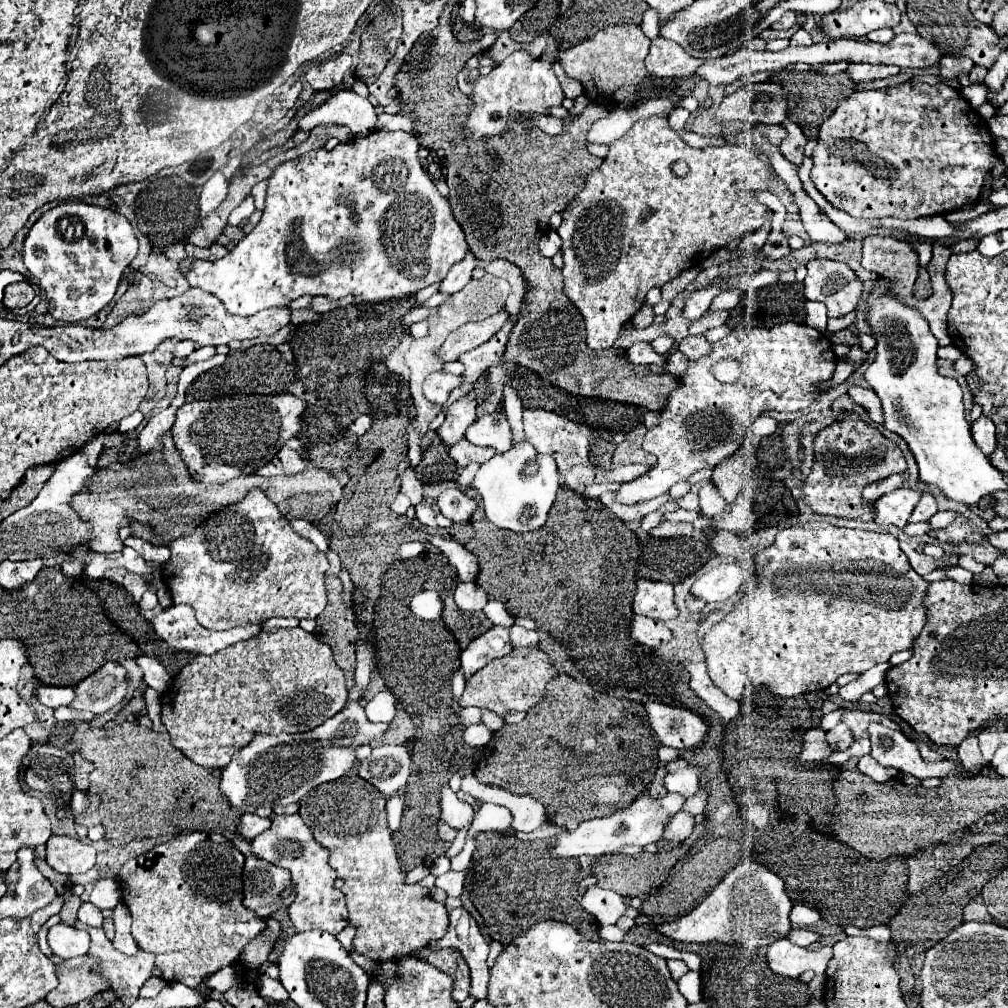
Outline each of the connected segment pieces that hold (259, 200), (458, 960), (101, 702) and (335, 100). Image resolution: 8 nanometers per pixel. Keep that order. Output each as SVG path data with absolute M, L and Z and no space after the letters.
M268 179L256 183L250 191L250 195L254 197L254 203L256 203L256 209L264 209L264 199L266 199L266 187L268 187Z
M430 945L410 953L410 957L420 957L422 961L428 961L430 965L438 967L440 971L444 971L446 975L450 975L454 979L454 987L452 987L452 999L454 1001L464 1001L470 995L470 971L466 961L462 959L460 951L454 949L432 949Z
M108 661L88 679L76 685L76 699L72 707L90 711L94 715L102 715L124 699L126 689L128 689L126 669L118 661Z
M342 89L318 109L306 113L298 127L310 133L318 125L346 125L354 135L370 135L376 125L376 113L368 99L356 95L350 89Z

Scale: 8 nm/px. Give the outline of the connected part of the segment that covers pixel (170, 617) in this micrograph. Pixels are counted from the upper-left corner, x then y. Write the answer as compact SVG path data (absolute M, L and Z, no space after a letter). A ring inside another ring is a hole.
M172 605L168 609L164 609L162 613L158 613L152 621L154 631L160 639L164 639L170 647L178 649L178 651L188 651L188 653L204 653L204 655L212 655L216 651L226 649L232 643L238 641L246 641L250 637L256 637L262 631L262 623L252 623L252 625L242 625L242 627L232 627L226 631L208 631L202 625L198 625L198 621L194 619L194 611L186 605Z

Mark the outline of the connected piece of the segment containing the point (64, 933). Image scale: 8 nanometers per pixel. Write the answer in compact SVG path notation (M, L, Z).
M58 923L48 929L48 945L54 955L58 955L62 959L70 959L70 957L88 953L90 935L86 931L78 931L70 925Z

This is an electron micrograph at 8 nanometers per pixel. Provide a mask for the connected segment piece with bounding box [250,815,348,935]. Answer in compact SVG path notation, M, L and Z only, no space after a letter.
M276 815L272 819L272 827L260 833L250 847L252 847L252 853L258 855L260 859L290 871L292 875L290 881L296 891L296 899L288 907L288 915L294 923L296 933L322 929L332 935L338 935L348 925L344 895L340 889L334 889L336 873L328 865L330 853L312 837L310 827L302 821L300 815Z

